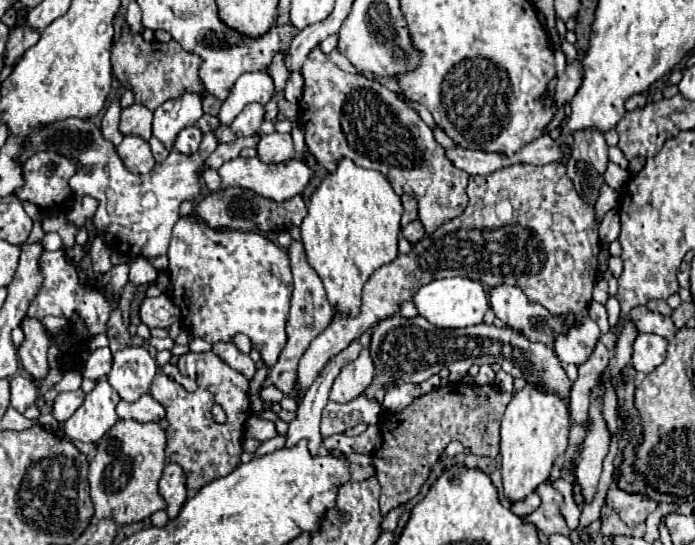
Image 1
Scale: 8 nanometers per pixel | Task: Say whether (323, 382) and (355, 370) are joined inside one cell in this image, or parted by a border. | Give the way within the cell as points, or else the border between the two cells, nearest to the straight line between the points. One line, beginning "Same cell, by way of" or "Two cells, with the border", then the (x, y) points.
Two cells, with the border (329, 400), (334, 379), (342, 370), (342, 367), (346, 363), (357, 359), (359, 352), (364, 347), (369, 348)

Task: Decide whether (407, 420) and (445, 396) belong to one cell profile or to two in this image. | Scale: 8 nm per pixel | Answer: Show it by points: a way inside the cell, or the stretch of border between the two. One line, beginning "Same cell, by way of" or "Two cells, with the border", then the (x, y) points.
Same cell, by way of (429, 410)

